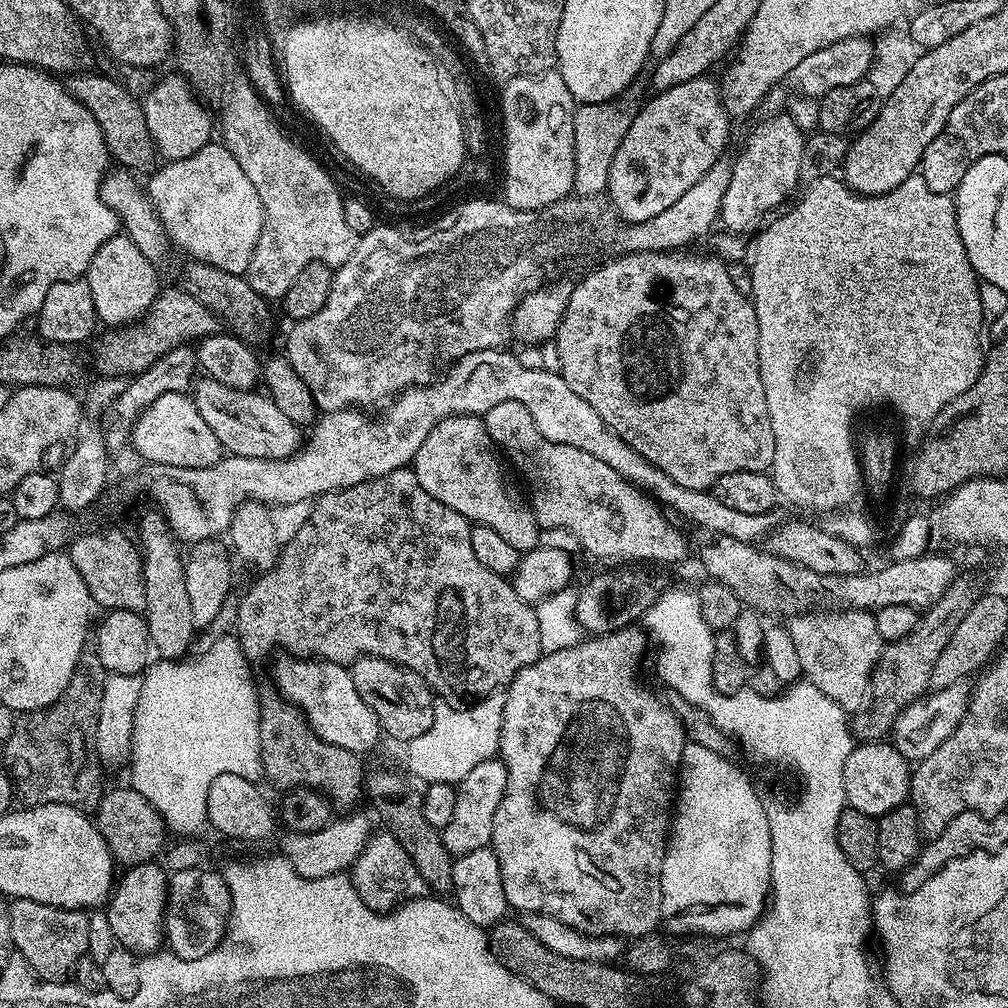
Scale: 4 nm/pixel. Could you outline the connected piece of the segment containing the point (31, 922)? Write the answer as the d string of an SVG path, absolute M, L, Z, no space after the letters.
M12 900L8 909L12 947L29 968L42 980L60 982L71 977L76 963L88 951L89 913L79 908L46 906L33 900Z

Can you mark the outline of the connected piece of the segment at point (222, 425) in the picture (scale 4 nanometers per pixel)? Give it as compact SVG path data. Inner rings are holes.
M204 376L197 379L192 401L198 406L198 414L202 414L206 426L214 430L214 438L218 438L221 449L225 453L242 458L266 458L281 460L292 456L302 447L301 429L266 394L247 388L231 388L224 386L214 378Z

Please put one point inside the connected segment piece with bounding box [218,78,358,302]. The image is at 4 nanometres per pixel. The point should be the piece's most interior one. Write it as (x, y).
(304, 221)

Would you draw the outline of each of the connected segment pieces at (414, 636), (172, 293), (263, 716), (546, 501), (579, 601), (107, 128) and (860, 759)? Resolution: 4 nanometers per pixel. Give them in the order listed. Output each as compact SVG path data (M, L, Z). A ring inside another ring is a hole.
M411 467L399 468L390 474L358 482L358 486L328 492L319 497L311 508L312 513L309 514L308 521L289 538L288 545L285 543L279 549L276 564L268 571L261 571L256 576L257 580L249 586L248 593L239 597L240 605L234 635L249 661L260 660L268 655L271 657L277 650L283 650L297 658L319 658L345 666L351 665L352 661L360 656L377 656L414 670L427 682L433 693L446 700L456 700L454 698L481 698L493 695L507 687L522 669L528 668L535 660L540 659L542 649L538 638L535 607L522 602L522 598L512 589L511 583L505 577L486 570L486 566L478 562L474 555L474 546L470 546L470 521L462 514L458 514L458 510L450 510L450 506L442 506L438 498L426 494L426 490L422 490L422 482L418 482Z
M179 286L165 287L145 315L135 323L99 333L100 341L99 336L95 341L96 364L104 371L101 373L108 378L139 376L141 372L154 366L154 362L158 362L158 358L162 358L162 354L166 354L172 348L199 342L204 337L213 336L215 332L221 331L221 328L220 317L215 316L206 306L202 306L198 298L186 294L186 290Z
M269 690L259 697L260 701L260 757L264 767L263 775L269 776L285 790L314 788L324 793L337 809L352 810L357 807L365 783L364 764L359 755L327 744L308 725L300 709L284 699L279 692Z
M498 402L482 419L493 445L516 463L532 487L530 503L541 529L565 528L580 539L586 551L604 560L616 560L612 562L657 560L676 564L687 554L687 538L660 513L661 505L652 496L623 480L618 470L610 470L594 454L586 454L578 446L550 442L534 426L530 410L522 402Z
M616 566L613 572L596 576L576 596L575 621L588 634L607 634L635 625L662 591L660 580L644 566Z
M96 70L77 71L71 80L71 94L78 98L78 102L82 102L82 106L86 106L86 110L90 110L90 114L94 114L104 135L109 157L121 168L151 169L157 163L158 153L147 132L146 118L143 117L143 106L138 96L136 98L130 89L123 88L118 81L108 76L99 76Z
M860 742L853 747L852 753L846 758L846 766L842 766L842 782L846 786L847 807L858 810L862 814L879 818L902 806L912 791L912 773L909 761L905 760L897 748L888 742Z

